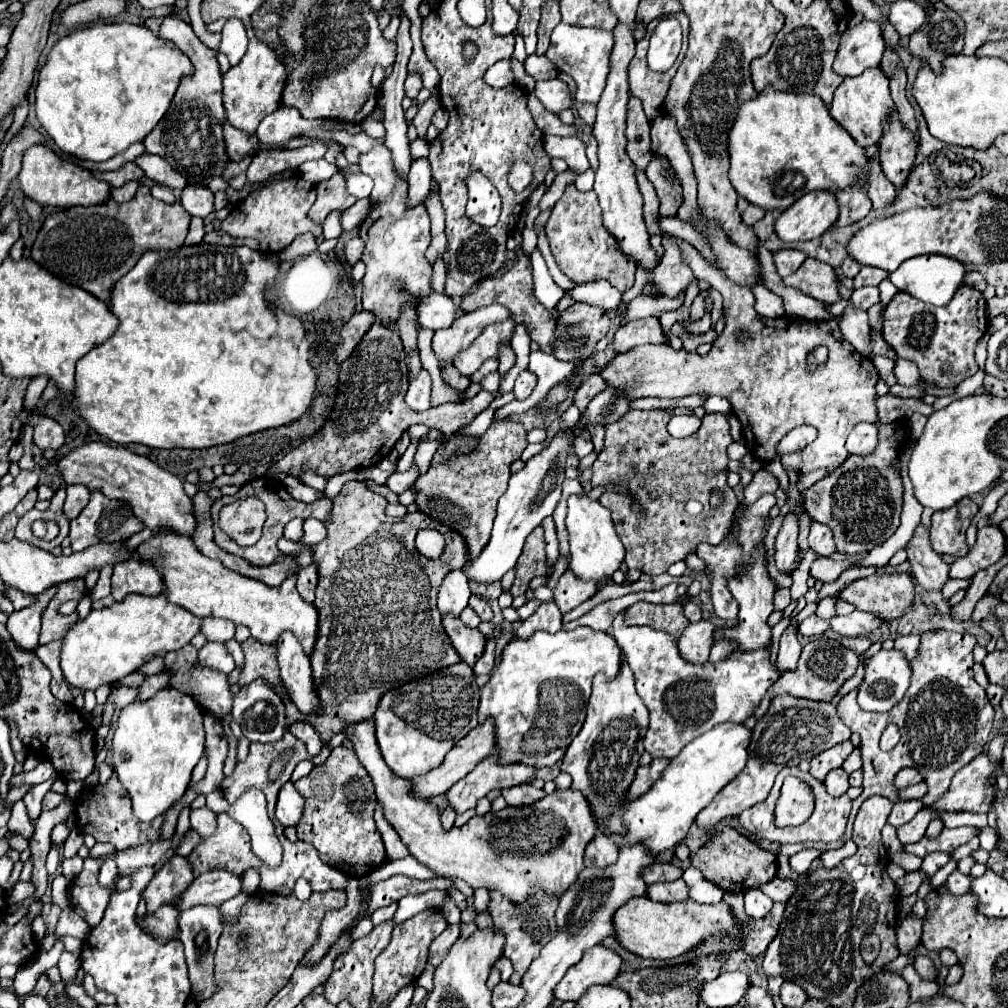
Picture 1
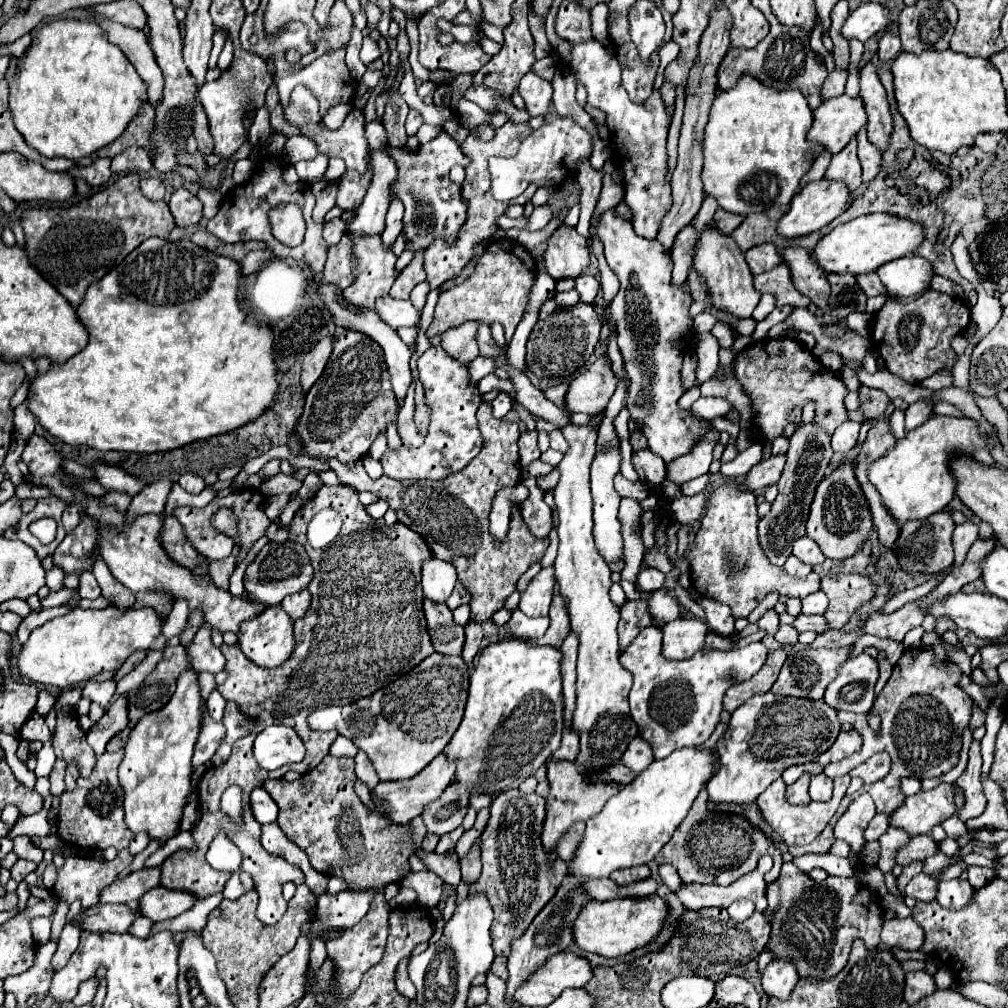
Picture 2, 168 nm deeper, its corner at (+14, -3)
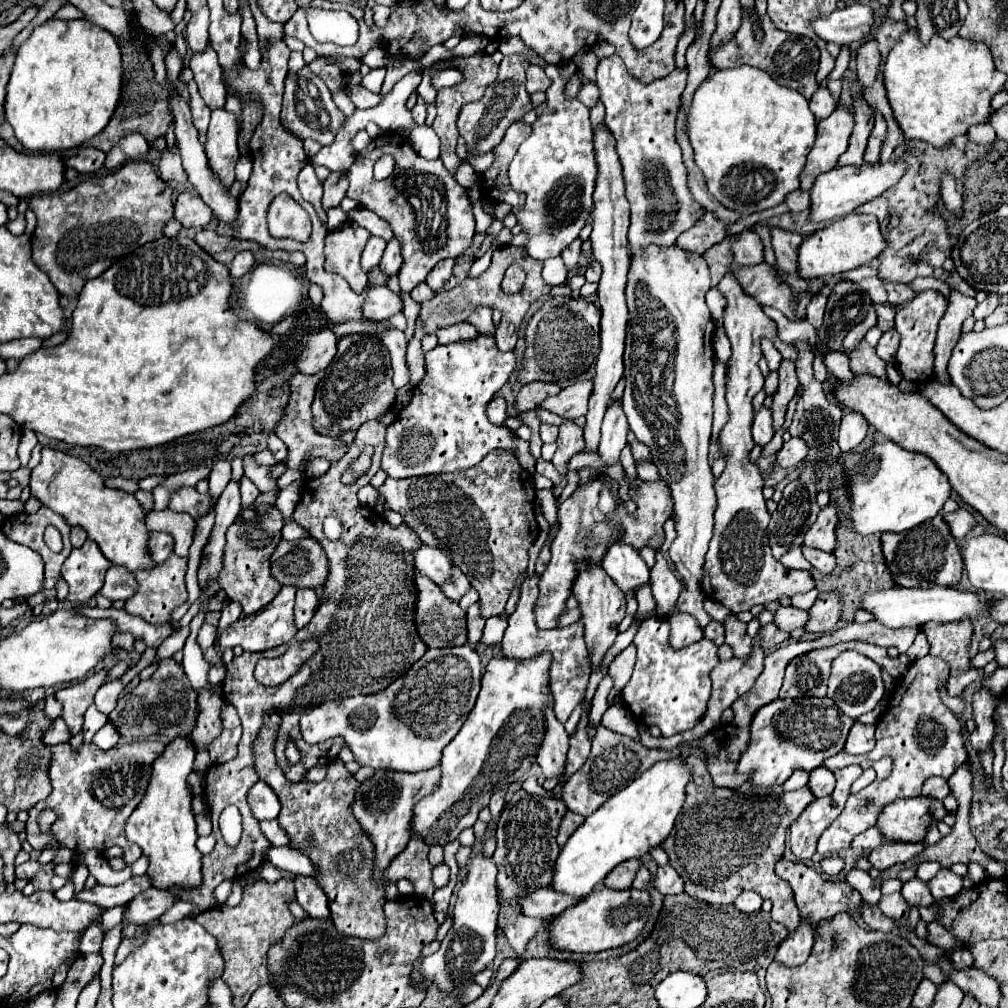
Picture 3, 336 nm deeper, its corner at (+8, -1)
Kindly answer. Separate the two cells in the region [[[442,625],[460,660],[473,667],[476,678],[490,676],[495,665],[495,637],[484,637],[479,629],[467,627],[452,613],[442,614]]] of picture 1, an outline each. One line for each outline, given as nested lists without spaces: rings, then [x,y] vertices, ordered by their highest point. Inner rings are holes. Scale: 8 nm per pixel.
[[[452,613],[442,614],[442,625],[460,660],[473,666],[483,654],[486,637],[479,629],[467,627],[460,617],[452,616]]]
[[[487,637],[485,649],[483,654],[479,657],[478,661],[474,663],[473,672],[476,675],[477,679],[481,679],[481,675],[484,675],[483,678],[487,678],[492,673],[492,669],[495,665],[495,637]]]

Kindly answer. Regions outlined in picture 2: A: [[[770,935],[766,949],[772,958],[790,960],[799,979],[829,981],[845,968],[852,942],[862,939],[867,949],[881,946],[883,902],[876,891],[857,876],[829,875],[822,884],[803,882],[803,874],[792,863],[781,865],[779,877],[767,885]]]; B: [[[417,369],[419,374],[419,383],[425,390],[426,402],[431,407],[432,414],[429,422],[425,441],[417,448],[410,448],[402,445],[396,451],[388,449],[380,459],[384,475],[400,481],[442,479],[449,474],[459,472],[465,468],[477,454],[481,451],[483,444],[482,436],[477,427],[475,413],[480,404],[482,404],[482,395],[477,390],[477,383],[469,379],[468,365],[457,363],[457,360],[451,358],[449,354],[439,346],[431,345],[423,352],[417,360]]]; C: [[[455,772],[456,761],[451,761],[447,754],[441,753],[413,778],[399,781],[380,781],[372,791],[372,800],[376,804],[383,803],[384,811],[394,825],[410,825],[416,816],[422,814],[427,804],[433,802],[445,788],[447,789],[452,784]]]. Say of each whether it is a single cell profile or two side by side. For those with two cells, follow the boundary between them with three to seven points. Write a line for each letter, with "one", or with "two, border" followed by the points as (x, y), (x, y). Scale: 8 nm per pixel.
A: one
B: one
C: one

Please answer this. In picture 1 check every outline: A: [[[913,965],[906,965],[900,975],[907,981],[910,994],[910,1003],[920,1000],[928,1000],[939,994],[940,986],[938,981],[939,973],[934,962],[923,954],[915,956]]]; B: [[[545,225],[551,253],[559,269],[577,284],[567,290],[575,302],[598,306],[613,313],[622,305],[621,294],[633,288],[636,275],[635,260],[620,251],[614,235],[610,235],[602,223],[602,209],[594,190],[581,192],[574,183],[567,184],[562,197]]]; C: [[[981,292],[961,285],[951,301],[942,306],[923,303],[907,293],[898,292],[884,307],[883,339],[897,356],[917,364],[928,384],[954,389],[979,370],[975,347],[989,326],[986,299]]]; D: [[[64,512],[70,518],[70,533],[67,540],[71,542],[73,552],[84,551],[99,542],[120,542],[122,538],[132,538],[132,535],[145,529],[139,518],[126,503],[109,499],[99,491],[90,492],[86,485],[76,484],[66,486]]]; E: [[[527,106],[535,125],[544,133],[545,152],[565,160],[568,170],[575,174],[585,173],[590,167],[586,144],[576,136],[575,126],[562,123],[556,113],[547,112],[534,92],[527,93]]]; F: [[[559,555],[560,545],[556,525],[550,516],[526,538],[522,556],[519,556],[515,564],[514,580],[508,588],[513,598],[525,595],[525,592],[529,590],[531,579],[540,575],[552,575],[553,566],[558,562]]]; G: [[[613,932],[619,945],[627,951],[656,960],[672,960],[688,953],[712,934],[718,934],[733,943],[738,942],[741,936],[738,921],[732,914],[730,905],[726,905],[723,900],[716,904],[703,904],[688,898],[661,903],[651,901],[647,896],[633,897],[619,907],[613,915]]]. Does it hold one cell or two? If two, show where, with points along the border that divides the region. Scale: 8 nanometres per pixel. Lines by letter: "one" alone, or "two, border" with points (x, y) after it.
A: two, border (912, 965), (914, 970), (923, 979), (935, 982)
B: two, border (577, 284), (590, 280), (605, 279), (622, 293)
C: one
D: two, border (90, 492), (86, 505), (71, 520)
E: two, border (544, 134), (560, 136), (575, 136)
F: two, border (542, 525), (547, 562), (552, 567)
G: one

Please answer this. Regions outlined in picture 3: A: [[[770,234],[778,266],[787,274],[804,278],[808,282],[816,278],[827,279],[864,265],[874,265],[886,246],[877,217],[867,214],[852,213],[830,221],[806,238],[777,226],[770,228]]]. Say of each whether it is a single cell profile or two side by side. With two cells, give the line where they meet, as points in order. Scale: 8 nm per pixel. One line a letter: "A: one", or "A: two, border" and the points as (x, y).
A: two, border (804, 238), (799, 243), (796, 251), (795, 271), (799, 276)

